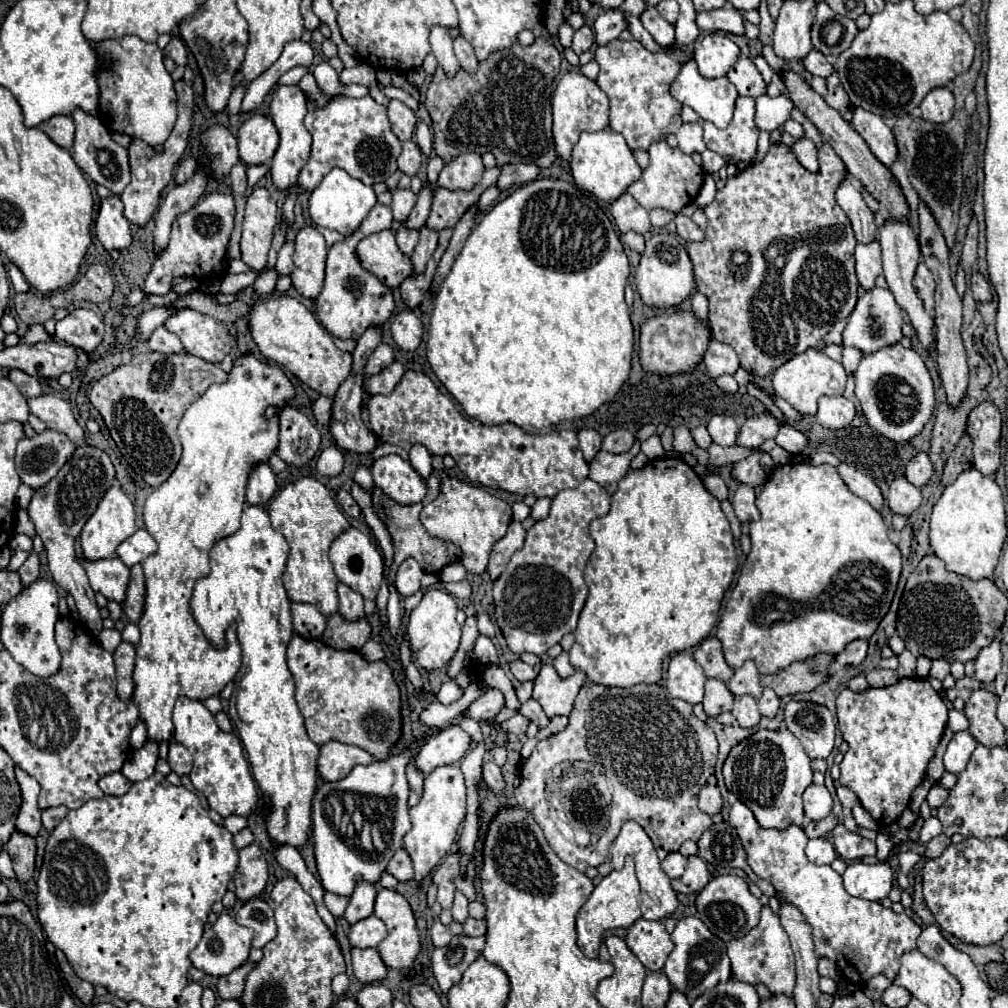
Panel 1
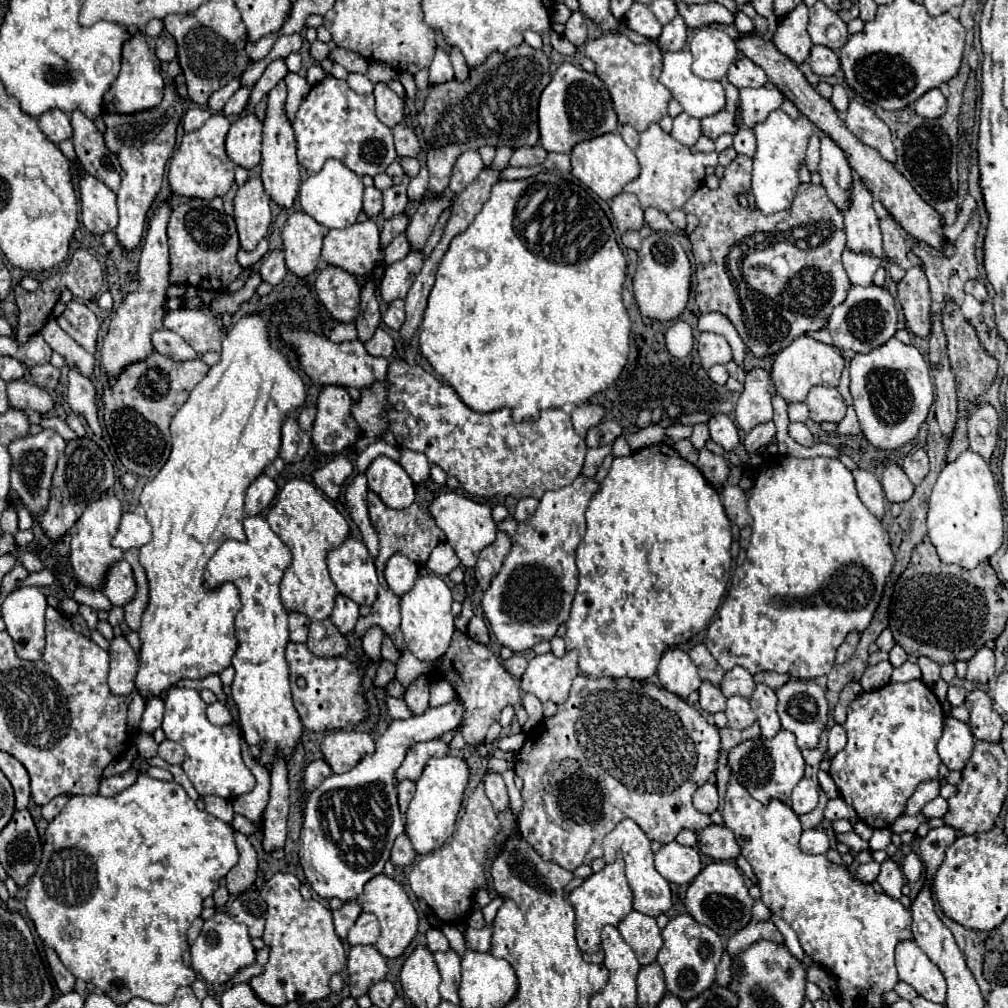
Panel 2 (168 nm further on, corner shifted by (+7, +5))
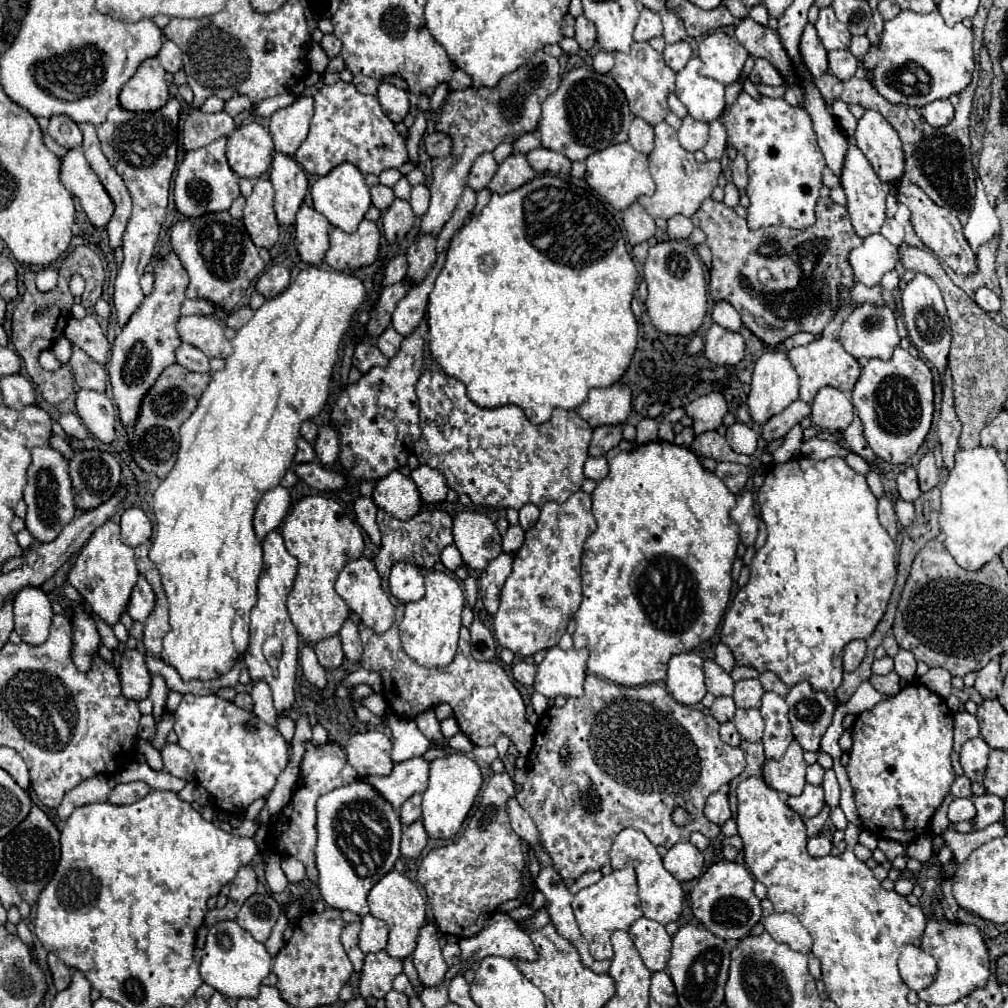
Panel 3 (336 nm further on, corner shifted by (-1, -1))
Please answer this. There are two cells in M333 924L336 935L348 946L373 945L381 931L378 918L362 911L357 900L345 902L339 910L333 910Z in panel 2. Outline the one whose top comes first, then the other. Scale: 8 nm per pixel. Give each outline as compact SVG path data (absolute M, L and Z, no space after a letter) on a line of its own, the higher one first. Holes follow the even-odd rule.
M357 900L343 903L339 910L333 910L333 924L336 935L346 943L350 927L354 925L362 912L360 903Z
M362 911L354 925L350 927L346 944L348 946L373 945L378 939L380 931L378 918L371 912Z

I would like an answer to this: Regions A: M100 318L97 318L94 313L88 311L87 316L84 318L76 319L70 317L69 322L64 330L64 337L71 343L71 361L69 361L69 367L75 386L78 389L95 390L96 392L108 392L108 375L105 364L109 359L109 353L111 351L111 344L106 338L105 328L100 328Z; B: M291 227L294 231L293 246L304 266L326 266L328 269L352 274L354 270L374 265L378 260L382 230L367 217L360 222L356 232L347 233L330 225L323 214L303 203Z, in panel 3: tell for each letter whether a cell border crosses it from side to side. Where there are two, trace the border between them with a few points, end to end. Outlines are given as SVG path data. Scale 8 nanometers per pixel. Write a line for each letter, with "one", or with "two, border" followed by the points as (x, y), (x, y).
A: two, border (71, 344), (75, 343), (95, 361), (104, 365)
B: two, border (332, 226), (328, 234), (329, 246), (323, 258), (324, 265)

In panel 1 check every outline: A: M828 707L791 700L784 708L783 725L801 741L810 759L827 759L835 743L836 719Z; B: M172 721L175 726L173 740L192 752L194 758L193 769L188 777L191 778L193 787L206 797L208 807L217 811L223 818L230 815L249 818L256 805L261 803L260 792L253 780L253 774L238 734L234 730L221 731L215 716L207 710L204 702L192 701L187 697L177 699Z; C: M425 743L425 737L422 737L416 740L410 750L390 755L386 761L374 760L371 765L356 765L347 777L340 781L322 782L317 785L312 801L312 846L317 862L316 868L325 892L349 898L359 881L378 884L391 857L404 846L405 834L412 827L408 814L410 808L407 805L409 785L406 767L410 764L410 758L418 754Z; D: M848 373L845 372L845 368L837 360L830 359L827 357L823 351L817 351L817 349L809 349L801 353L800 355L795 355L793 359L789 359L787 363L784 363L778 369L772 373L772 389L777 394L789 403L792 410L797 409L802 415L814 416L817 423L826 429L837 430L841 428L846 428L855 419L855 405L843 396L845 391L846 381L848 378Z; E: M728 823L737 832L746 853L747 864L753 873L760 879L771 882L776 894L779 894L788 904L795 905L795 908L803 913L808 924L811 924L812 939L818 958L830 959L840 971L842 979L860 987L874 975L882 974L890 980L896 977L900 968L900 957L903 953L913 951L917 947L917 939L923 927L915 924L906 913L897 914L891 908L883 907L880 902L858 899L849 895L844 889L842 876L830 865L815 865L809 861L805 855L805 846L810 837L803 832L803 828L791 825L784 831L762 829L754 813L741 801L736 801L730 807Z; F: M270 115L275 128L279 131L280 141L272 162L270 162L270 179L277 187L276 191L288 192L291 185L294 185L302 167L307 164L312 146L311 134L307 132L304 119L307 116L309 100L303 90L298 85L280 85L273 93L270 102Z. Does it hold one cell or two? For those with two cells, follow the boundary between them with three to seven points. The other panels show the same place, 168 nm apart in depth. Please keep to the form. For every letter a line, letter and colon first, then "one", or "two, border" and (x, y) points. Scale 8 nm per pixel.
A: one
B: one
C: one
D: two, border (842, 396), (823, 395), (817, 401), (817, 409), (814, 416)
E: one
F: one

